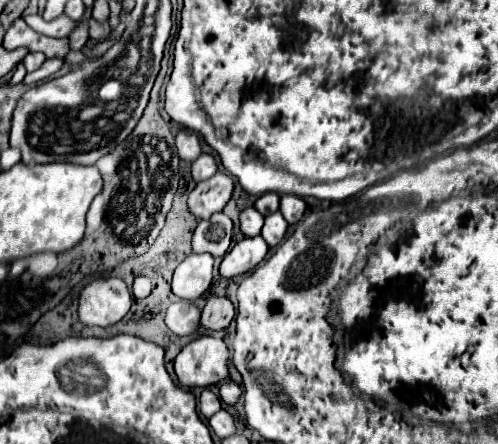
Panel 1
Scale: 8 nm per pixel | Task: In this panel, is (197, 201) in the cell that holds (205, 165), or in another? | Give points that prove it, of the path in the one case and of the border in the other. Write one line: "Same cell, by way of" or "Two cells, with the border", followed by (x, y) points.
Two cells, with the border (195, 183), (202, 182), (202, 180), (207, 180), (208, 178), (214, 176), (216, 172), (219, 171)

